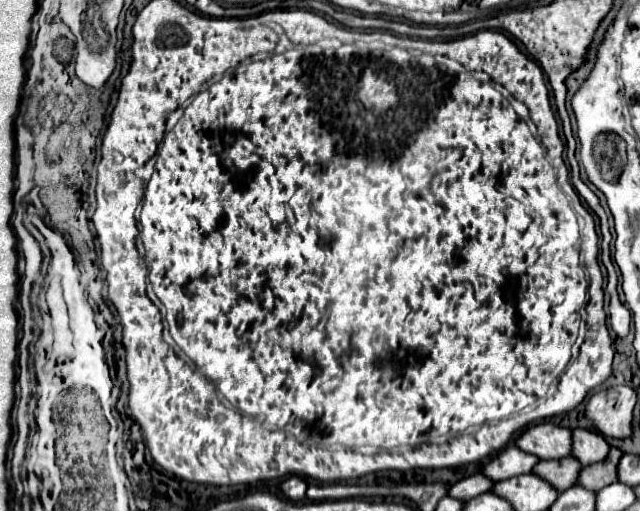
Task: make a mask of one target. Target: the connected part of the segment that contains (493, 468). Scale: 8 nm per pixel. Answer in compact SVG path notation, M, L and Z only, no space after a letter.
M507 446L483 468L483 474L499 482L499 480L507 480L519 474L529 474L537 462L539 462L537 456L527 454L519 450L517 446Z

